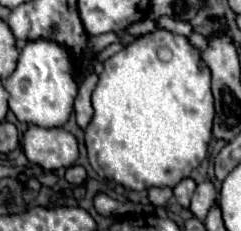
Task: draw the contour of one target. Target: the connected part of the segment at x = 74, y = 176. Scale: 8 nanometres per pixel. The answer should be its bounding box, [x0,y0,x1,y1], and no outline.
[65,166,87,186]

